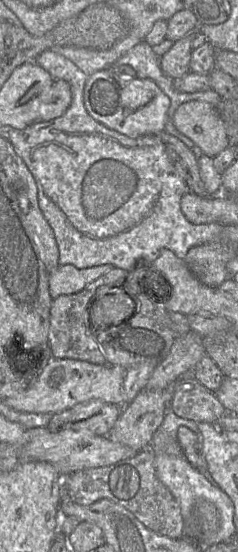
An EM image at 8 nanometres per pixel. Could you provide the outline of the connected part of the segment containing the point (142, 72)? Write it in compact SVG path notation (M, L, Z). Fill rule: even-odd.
M144 41L139 42L127 51L111 68L114 70L114 67L122 65L131 66L136 71L138 78L154 81L164 93L173 99L173 104L168 112L177 110L181 103L190 102L188 100L192 99L192 93L176 90L173 80L163 74L158 56L152 47Z

